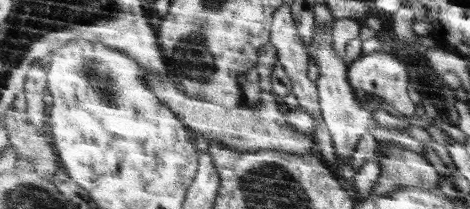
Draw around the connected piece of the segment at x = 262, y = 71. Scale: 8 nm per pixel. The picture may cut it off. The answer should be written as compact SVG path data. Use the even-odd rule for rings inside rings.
M265 45L259 51L259 61L256 68L259 75L259 87L261 87L261 100L257 106L229 108L207 102L204 99L193 97L181 91L178 85L169 78L145 78L145 84L151 88L164 106L172 109L176 115L180 115L181 122L193 130L195 136L204 136L210 141L219 141L222 145L236 150L237 154L253 152L256 150L285 150L290 154L310 154L316 149L316 142L311 135L298 133L289 127L285 114L279 110L279 99L272 93L270 76L278 62L276 49L271 45Z

